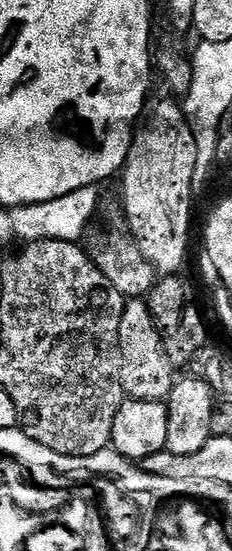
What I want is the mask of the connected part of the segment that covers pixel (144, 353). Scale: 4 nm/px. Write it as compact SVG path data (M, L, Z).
M141 298L128 301L123 310L123 318L119 322L119 363L121 366L121 389L130 400L160 400L168 401L169 392L175 383L173 376L173 360L169 357L170 349L157 329L157 322L153 319L148 303Z

